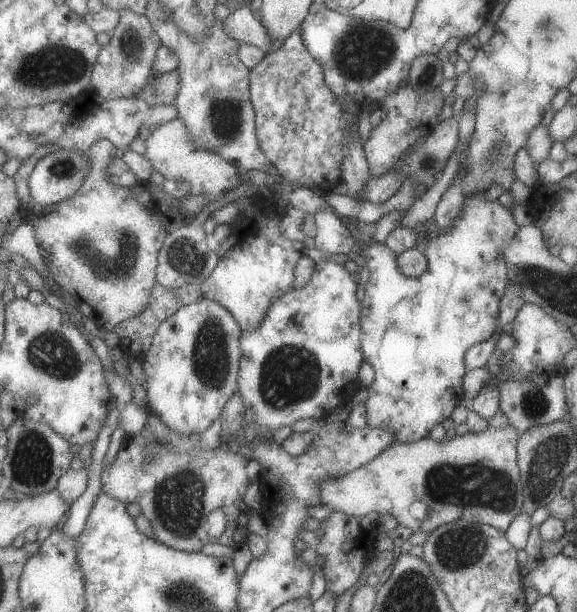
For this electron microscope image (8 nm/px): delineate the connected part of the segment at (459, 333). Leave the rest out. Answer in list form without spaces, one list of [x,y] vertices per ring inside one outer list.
[[[484,191],[472,193],[472,195],[463,195],[462,209],[460,215],[454,219],[452,227],[448,229],[440,229],[438,234],[426,243],[424,257],[427,258],[427,271],[423,276],[417,278],[406,277],[398,261],[396,261],[396,253],[387,247],[385,243],[378,243],[374,239],[374,243],[366,245],[364,249],[363,259],[366,261],[366,271],[370,277],[364,283],[365,297],[363,299],[363,352],[365,353],[365,361],[372,364],[375,369],[376,381],[367,388],[368,398],[366,400],[369,415],[369,424],[372,427],[380,427],[382,429],[392,429],[392,433],[396,433],[396,439],[400,443],[416,442],[424,437],[428,437],[430,429],[438,423],[442,423],[444,419],[450,417],[453,409],[458,405],[465,405],[464,392],[462,391],[462,376],[467,371],[464,365],[464,352],[471,346],[487,339],[496,331],[496,323],[498,323],[499,301],[504,293],[504,287],[507,281],[507,265],[502,259],[502,249],[512,241],[512,237],[516,235],[518,225],[512,219],[511,208],[501,205],[498,200],[490,201]]]

